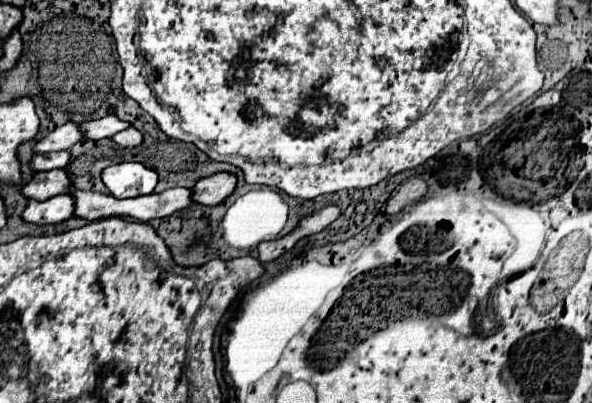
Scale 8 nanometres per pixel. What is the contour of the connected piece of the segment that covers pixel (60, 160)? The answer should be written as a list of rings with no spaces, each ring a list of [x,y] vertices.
[[[59,151],[59,153],[45,153],[45,155],[35,155],[33,157],[33,169],[37,171],[51,171],[57,167],[67,167],[69,163],[69,151]]]

